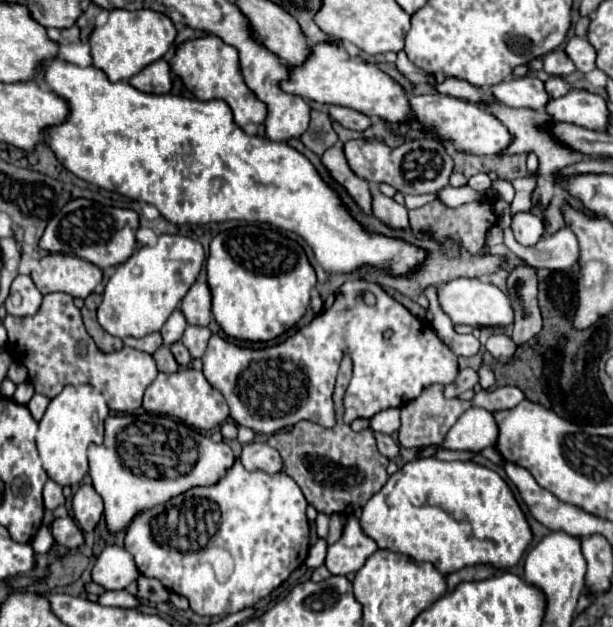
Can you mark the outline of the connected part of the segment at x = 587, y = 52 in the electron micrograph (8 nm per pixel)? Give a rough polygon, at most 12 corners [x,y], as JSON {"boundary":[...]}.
{"boundary":[[572,37],[566,53],[578,71],[596,69],[596,49],[588,39]]}

